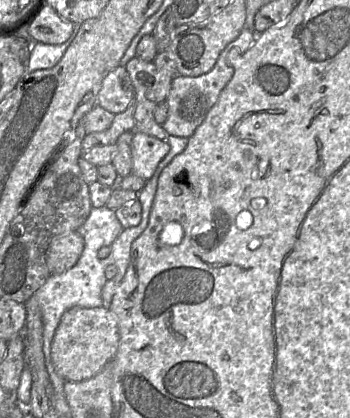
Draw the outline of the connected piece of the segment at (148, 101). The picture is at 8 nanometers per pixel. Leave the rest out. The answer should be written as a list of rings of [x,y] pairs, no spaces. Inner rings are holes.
[[[133,57],[125,66],[134,93],[135,131],[166,141],[169,134],[154,119],[158,104],[165,102],[173,77],[160,71],[153,62]]]

